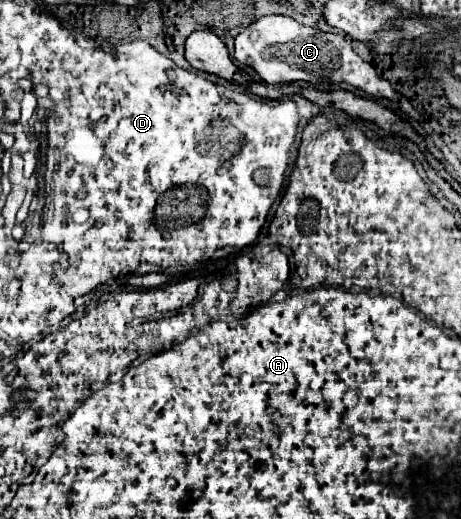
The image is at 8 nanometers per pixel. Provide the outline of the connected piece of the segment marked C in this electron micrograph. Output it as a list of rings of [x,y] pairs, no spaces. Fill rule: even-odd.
[[[264,16],[250,24],[236,36],[234,58],[254,68],[266,84],[348,84],[368,92],[370,96],[398,102],[398,94],[392,84],[388,80],[382,80],[376,70],[352,50],[344,36],[304,26],[290,16]]]

